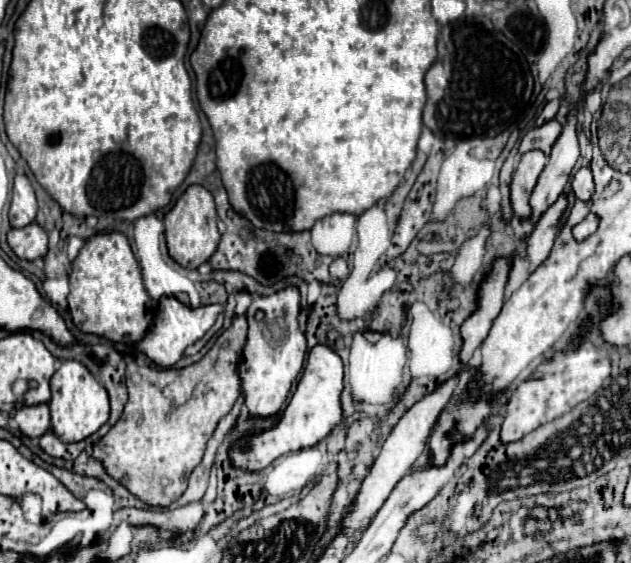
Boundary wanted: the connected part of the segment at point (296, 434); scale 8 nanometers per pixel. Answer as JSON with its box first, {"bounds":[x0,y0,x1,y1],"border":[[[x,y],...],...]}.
{"bounds":[228,345,344,471],"border":[[[316,345],[308,353],[304,373],[298,381],[298,387],[296,387],[290,403],[286,405],[284,413],[280,415],[278,423],[274,427],[270,427],[268,431],[250,433],[250,435],[236,439],[228,451],[232,465],[238,469],[244,469],[244,471],[260,471],[284,453],[318,445],[334,427],[338,427],[342,423],[342,403],[340,403],[342,389],[344,389],[342,359],[328,345]]]}

